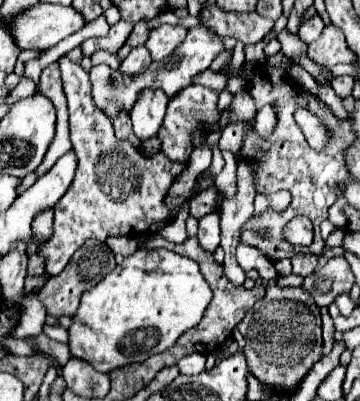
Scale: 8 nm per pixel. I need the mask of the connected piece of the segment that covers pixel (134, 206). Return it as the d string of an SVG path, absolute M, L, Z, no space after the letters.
M67 57L59 59L59 67L69 101L71 143L79 157L79 167L71 187L55 205L53 237L41 247L49 275L59 275L71 255L91 237L105 241L111 235L157 233L173 215L165 205L165 195L175 177L185 169L185 163L171 161L165 153L145 155L129 141L115 139L111 119L93 103L89 73Z

